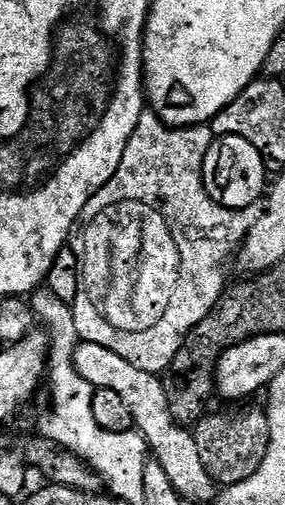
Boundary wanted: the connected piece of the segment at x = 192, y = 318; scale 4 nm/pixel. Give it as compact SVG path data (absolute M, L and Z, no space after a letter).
M145 111L138 119L138 127L134 135L130 135L130 143L126 143L126 151L122 151L122 163L118 163L118 171L96 194L86 203L86 207L80 212L80 220L74 226L74 241L76 237L75 252L80 258L80 282L78 283L78 295L71 302L74 317L74 326L77 327L77 335L81 342L89 341L98 343L98 347L106 347L114 351L114 355L122 355L126 363L138 367L141 371L150 371L160 375L170 367L174 355L178 355L178 347L182 347L184 336L218 303L218 299L224 293L226 280L224 281L224 264L233 260L234 254L239 250L240 244L246 239L250 227L258 223L261 210L251 209L224 209L210 195L204 186L204 156L214 140L211 124L188 125L185 129L174 129L171 125L162 123L162 119L151 111Z

